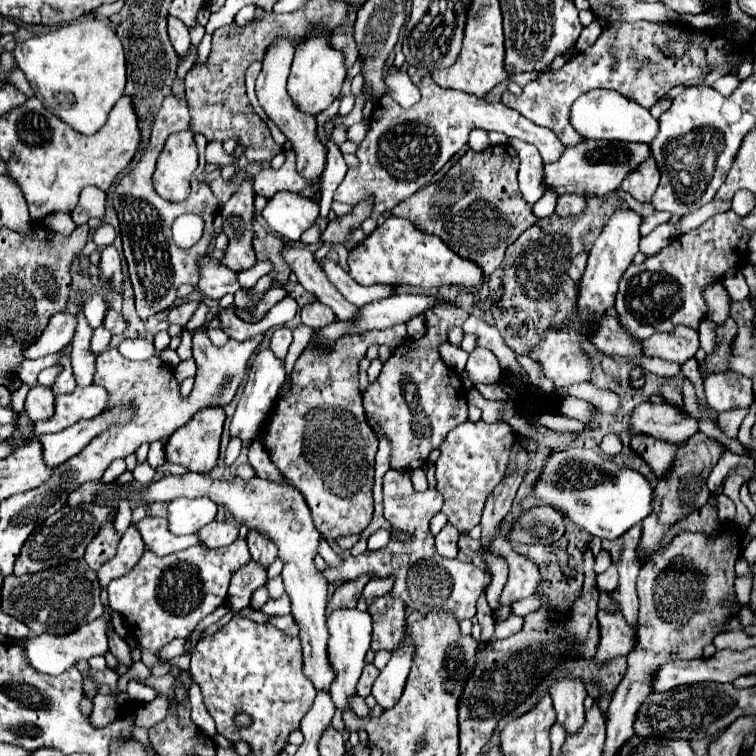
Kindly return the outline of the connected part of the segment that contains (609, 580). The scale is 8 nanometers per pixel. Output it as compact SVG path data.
M612 563L606 573L598 575L596 589L598 589L598 593L612 593L616 587L618 587L618 571L616 571L616 565Z

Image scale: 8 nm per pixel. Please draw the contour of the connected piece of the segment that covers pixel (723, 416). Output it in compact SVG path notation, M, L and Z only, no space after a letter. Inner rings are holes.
M732 409L732 411L724 411L718 415L718 427L722 429L722 433L728 439L736 439L738 437L738 429L742 419L746 417L748 409Z

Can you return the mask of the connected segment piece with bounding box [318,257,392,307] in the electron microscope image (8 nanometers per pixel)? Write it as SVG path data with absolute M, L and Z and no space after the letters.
M320 259L318 265L322 267L324 275L328 277L328 281L340 291L340 295L346 301L352 301L356 307L366 305L368 301L378 301L384 297L392 295L392 287L386 285L372 285L372 287L362 287L358 285L338 263L334 263L332 259Z

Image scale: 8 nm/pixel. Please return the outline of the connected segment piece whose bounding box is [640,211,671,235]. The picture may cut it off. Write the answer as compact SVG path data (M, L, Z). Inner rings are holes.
M654 211L652 215L648 215L648 217L644 217L644 221L642 221L642 227L640 227L640 233L642 235L648 235L654 227L658 227L660 223L666 223L670 220L671 214L668 212L662 211Z

